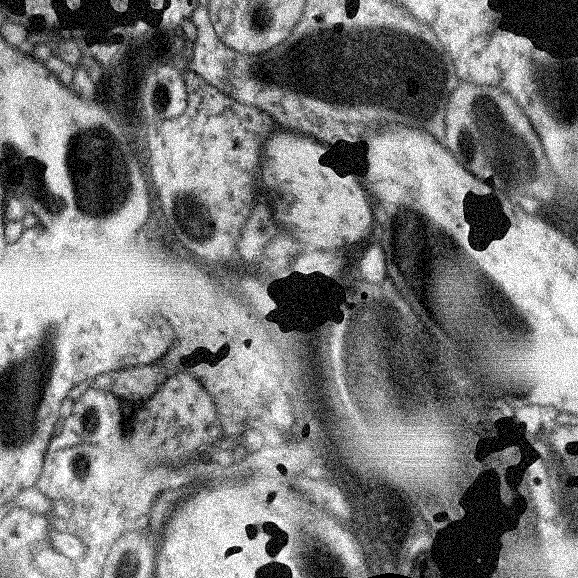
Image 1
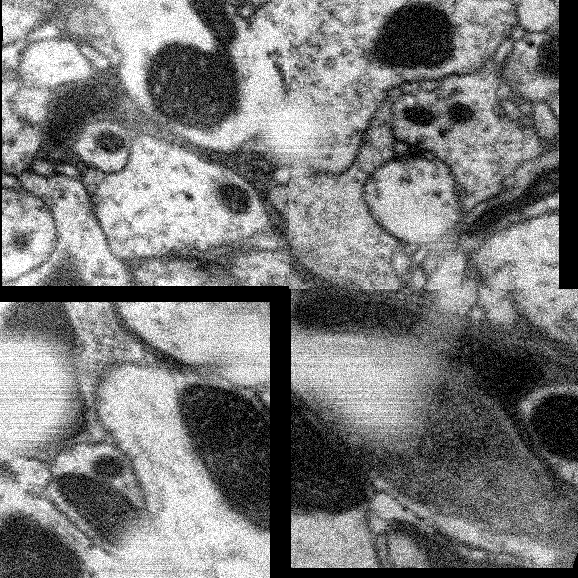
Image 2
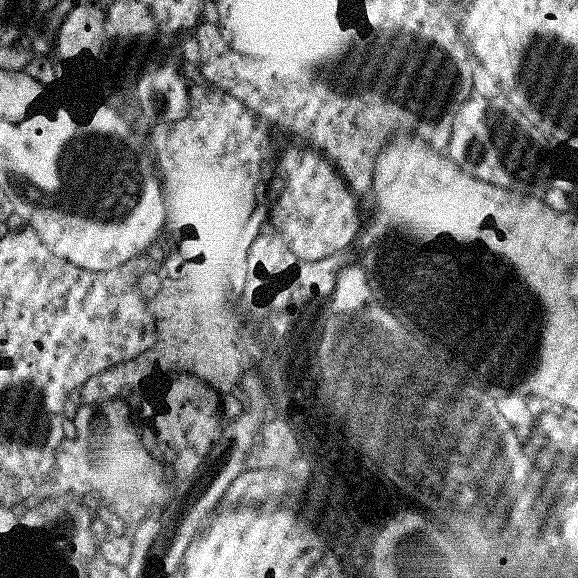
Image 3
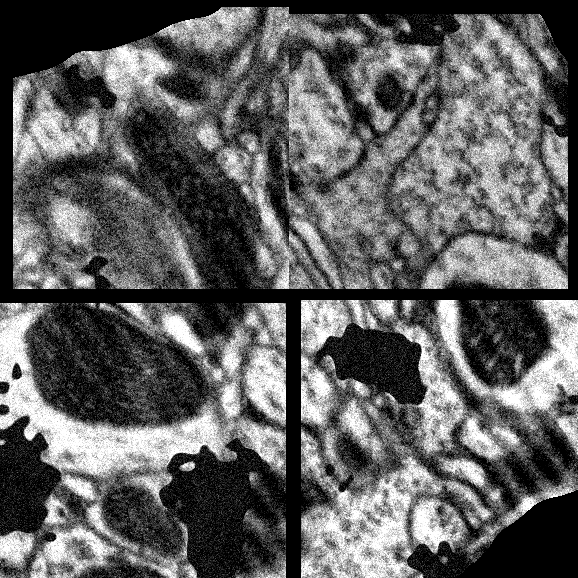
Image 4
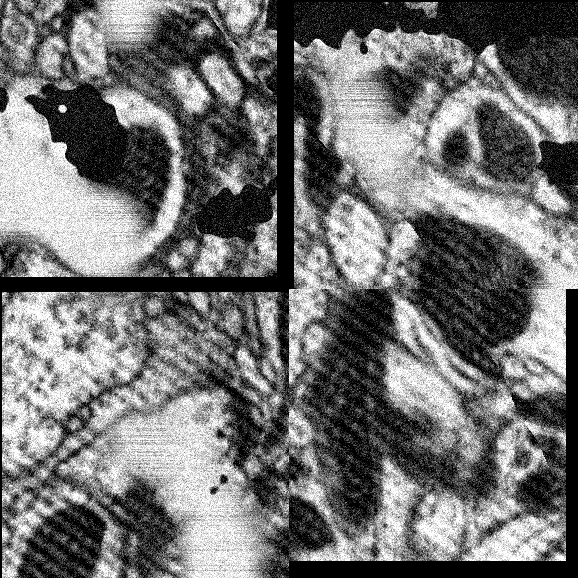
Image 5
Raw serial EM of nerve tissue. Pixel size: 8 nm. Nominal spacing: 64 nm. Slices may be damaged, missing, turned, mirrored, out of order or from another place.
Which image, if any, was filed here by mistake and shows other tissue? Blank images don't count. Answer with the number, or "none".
none

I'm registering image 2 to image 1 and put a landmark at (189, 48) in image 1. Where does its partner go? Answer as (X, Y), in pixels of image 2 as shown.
(56, 166)

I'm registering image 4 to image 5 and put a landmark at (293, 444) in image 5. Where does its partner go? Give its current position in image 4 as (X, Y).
(232, 156)

